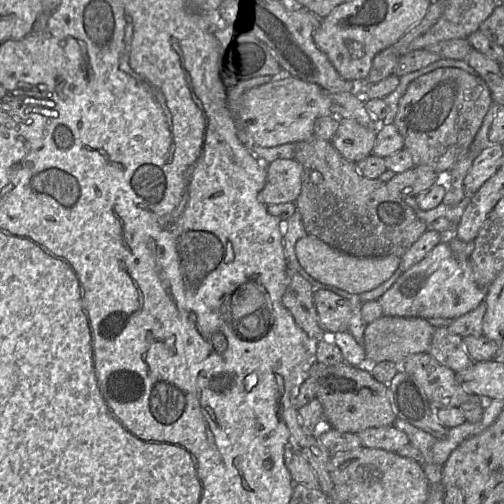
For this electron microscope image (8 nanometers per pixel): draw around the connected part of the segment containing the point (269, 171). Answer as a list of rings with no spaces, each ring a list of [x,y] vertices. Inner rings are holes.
[[[277,159],[266,168],[266,184],[258,194],[265,205],[295,202],[302,185],[302,166],[294,159]]]

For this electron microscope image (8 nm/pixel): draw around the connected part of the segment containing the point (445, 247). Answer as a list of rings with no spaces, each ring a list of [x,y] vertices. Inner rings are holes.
[[[441,240],[421,261],[403,272],[378,301],[385,316],[454,320],[478,307],[486,290],[474,279],[470,257],[457,258],[448,242]]]

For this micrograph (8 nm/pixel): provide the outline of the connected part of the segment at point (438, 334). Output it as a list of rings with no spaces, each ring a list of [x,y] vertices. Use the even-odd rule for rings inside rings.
[[[439,327],[435,329],[428,353],[440,364],[458,373],[473,364],[463,343],[462,337],[449,332],[447,327]]]

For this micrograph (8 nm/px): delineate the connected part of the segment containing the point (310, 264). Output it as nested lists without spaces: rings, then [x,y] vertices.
[[[306,235],[295,245],[296,258],[302,269],[322,284],[335,286],[353,294],[370,291],[388,280],[399,267],[400,257],[355,257],[330,247],[318,238]]]

